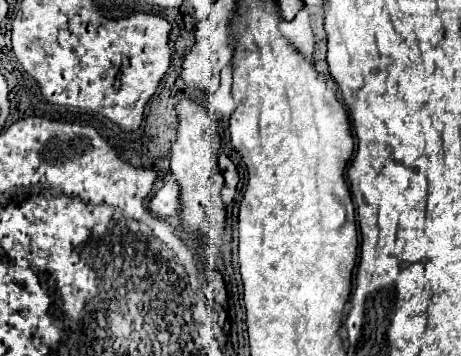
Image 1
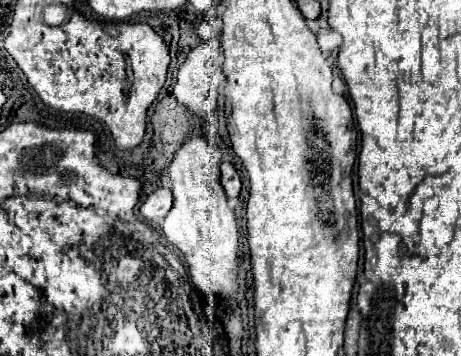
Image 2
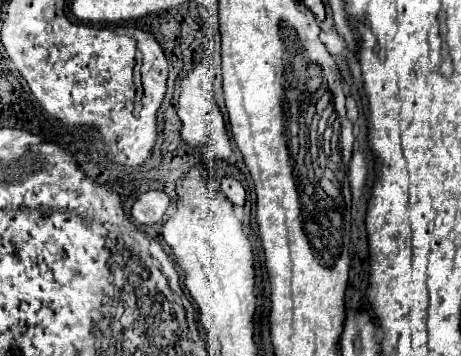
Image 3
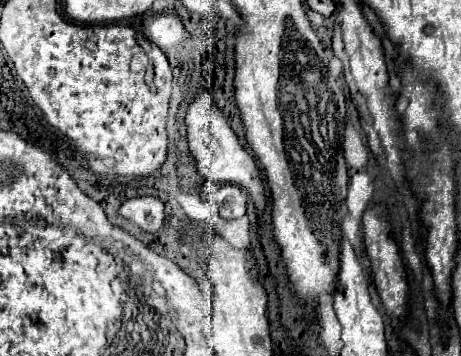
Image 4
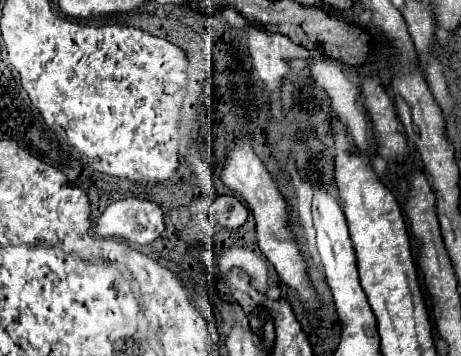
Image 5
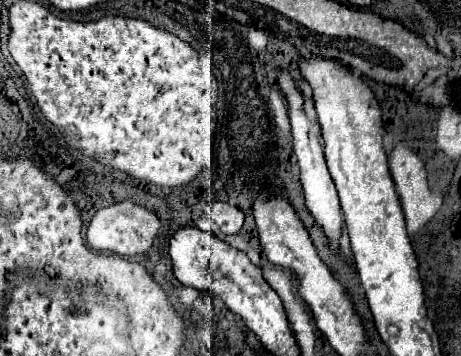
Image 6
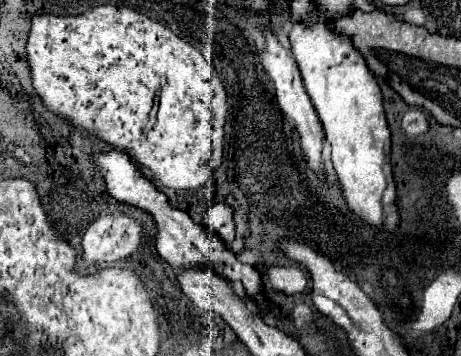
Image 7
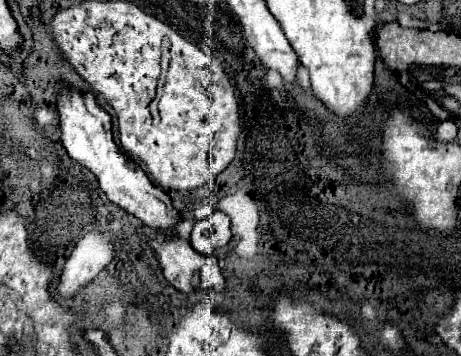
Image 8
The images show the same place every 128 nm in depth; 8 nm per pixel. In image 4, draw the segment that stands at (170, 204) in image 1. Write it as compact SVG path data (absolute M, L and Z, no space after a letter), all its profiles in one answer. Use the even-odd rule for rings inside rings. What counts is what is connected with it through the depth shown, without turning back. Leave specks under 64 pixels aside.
M136 196L120 206L120 214L144 232L158 232L164 224L164 202L154 196Z

